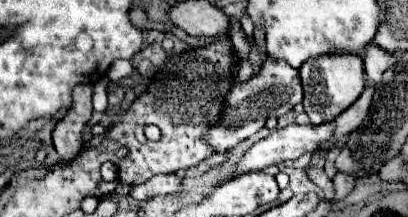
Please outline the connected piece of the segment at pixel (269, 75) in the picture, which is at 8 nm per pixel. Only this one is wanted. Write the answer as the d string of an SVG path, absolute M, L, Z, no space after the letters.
M266 55L258 75L254 75L250 81L246 81L242 85L234 83L232 91L226 97L222 119L220 119L220 123L216 123L216 127L212 127L208 131L206 139L214 147L214 151L232 149L240 141L244 141L250 135L254 135L256 131L260 131L268 117L282 117L300 101L302 101L300 73L296 69L288 67L288 63L284 59L272 59L270 55Z

